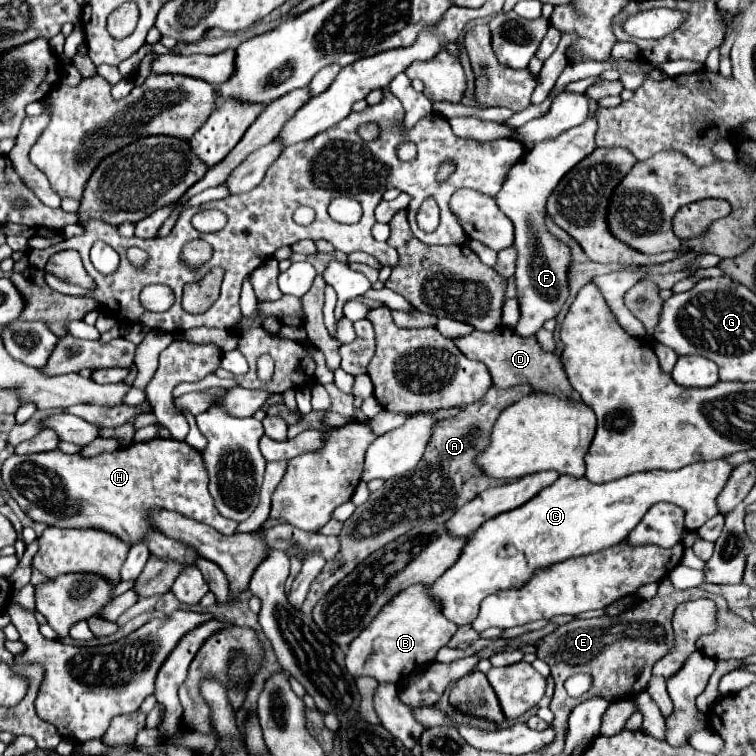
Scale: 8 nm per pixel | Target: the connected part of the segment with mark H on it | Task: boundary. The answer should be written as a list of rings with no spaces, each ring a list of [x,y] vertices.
[[[172,438],[134,442],[112,454],[98,454],[92,458],[64,454],[62,450],[26,456],[12,454],[2,464],[2,482],[18,506],[36,522],[60,528],[98,528],[116,534],[128,544],[148,542],[152,554],[186,564],[172,586],[176,598],[186,604],[198,604],[208,592],[206,580],[194,566],[198,554],[188,550],[182,542],[172,542],[172,538],[164,538],[164,534],[152,530],[148,510],[154,506],[174,510],[186,518],[206,522],[226,535],[232,535],[238,526],[234,520],[220,516],[216,510],[208,492],[208,474],[200,452],[190,448],[186,442]]]

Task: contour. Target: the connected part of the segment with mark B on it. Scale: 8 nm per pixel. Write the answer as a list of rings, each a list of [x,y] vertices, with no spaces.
[[[412,584],[402,590],[380,614],[352,640],[346,654],[346,668],[352,676],[372,676],[378,682],[400,682],[404,674],[410,674],[416,666],[432,662],[442,646],[450,642],[458,626],[448,622],[442,614],[442,606],[430,596],[430,586]]]

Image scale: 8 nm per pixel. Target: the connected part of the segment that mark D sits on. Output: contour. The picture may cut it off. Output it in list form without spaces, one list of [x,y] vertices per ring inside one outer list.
[[[498,326],[492,332],[472,332],[464,338],[454,338],[454,344],[458,346],[458,350],[472,360],[478,360],[482,364],[486,364],[490,376],[492,376],[492,384],[496,388],[512,388],[518,384],[530,384],[532,390],[538,392],[550,392],[550,394],[558,394],[562,398],[570,398],[570,400],[580,400],[580,394],[576,394],[560,366],[560,358],[554,356],[552,352],[546,352],[540,348],[540,344],[536,342],[534,336],[530,338],[522,338],[518,336],[512,328],[506,326]]]

